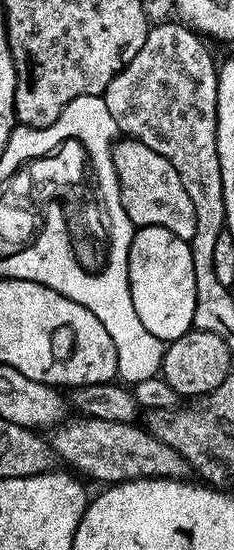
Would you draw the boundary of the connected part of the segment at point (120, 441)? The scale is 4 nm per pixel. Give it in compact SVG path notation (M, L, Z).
M85 417L67 418L52 430L48 437L48 442L55 456L74 468L82 471L92 479L99 479L102 485L113 485L115 483L127 483L129 479L181 479L187 478L186 474L191 474L192 468L172 445L164 445L156 437L152 437L145 426L134 423L121 423L120 421L104 421Z

